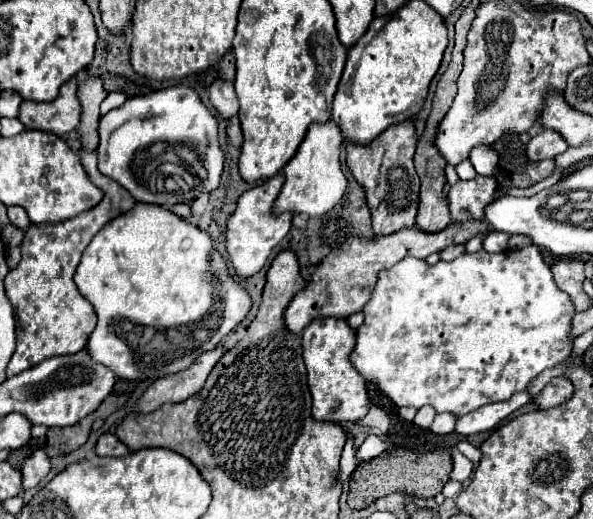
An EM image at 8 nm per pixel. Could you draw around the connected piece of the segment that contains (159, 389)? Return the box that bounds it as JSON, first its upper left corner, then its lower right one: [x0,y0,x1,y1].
[132,347,226,413]

